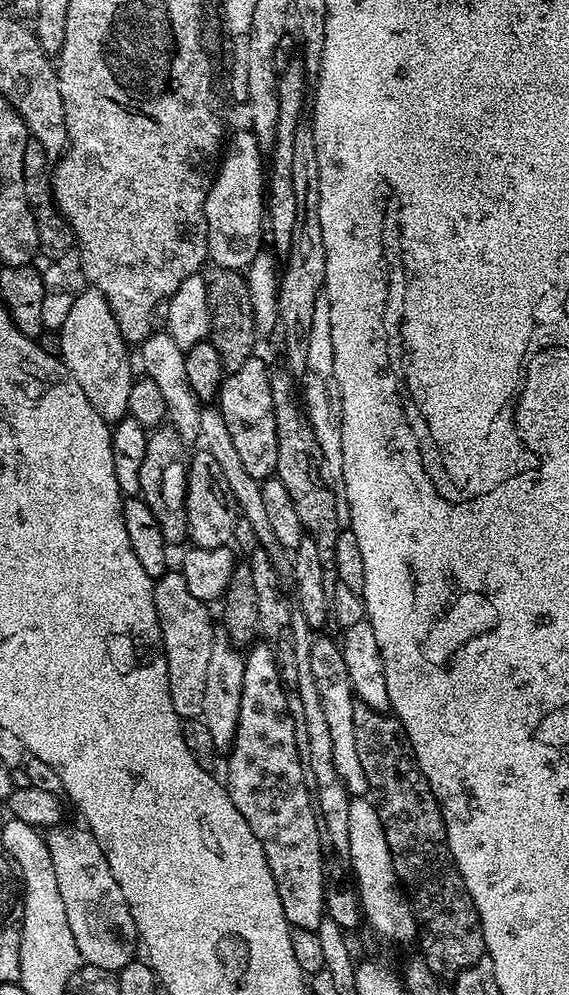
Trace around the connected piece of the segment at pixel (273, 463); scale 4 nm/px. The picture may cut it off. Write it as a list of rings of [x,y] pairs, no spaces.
[[[253,358],[242,366],[242,370],[227,373],[220,386],[218,409],[242,458],[243,468],[259,482],[269,479],[278,466],[278,434],[274,422],[274,398],[270,394],[270,368],[259,358]]]

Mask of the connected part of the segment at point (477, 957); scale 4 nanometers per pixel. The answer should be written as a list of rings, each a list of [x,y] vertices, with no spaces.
[[[357,702],[354,706],[354,746],[358,750],[358,758],[362,761],[362,771],[366,773],[366,782],[374,797],[378,818],[382,818],[386,846],[392,855],[392,869],[411,903],[418,932],[424,935],[420,940],[423,960],[436,977],[455,977],[456,973],[481,963],[486,949],[476,907],[448,849],[448,835],[444,829],[440,804],[430,790],[430,782],[426,782],[418,766],[402,722],[397,720],[395,715],[375,712],[370,706]]]

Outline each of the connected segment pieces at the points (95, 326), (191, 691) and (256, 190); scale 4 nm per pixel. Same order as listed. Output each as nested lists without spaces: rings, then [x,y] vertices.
[[[93,288],[86,290],[77,293],[74,306],[70,306],[70,315],[58,329],[62,338],[59,357],[68,367],[74,382],[82,386],[82,394],[90,398],[90,406],[98,410],[102,419],[115,422],[128,415],[130,406],[130,390],[134,379],[128,361],[130,348],[125,344],[118,330],[118,322],[104,296]]]
[[[165,571],[154,584],[154,606],[160,623],[160,637],[164,643],[164,657],[170,682],[170,702],[184,720],[202,717],[202,697],[206,695],[206,666],[217,629],[212,625],[209,605],[194,598],[186,586],[183,571]]]
[[[244,130],[229,139],[218,165],[212,189],[206,198],[206,226],[208,227],[208,260],[223,268],[247,269],[249,262],[261,251],[260,235],[266,232],[266,172],[260,169],[262,153],[251,130]]]

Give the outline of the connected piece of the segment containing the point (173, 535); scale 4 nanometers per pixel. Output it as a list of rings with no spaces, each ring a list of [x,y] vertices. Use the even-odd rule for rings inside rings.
[[[165,422],[149,435],[146,442],[146,458],[142,458],[142,470],[138,474],[139,497],[150,506],[158,526],[162,526],[165,544],[175,546],[179,540],[188,540],[188,519],[186,518],[186,494],[188,493],[188,460],[184,439]]]

